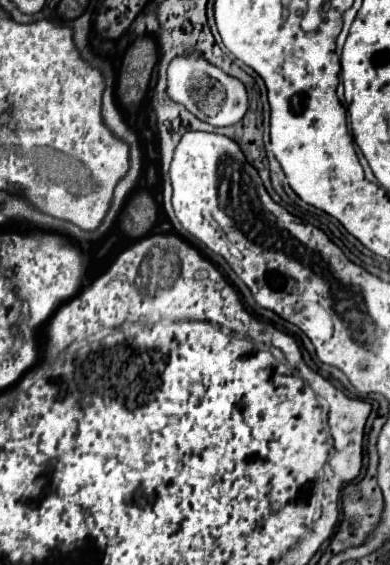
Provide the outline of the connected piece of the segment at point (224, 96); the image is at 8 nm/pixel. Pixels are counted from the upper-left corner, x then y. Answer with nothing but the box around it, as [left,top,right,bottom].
[167,50,247,126]

